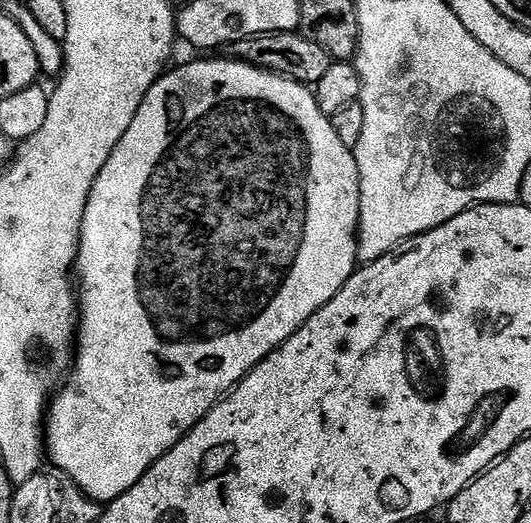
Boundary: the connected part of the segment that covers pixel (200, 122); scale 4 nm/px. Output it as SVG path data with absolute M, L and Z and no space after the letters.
M215 57L199 58L203 59L197 60L196 63L187 63L184 67L177 68L176 71L168 70L160 75L159 80L147 90L141 105L137 109L137 117L133 117L133 125L129 125L125 137L121 137L117 149L113 149L109 161L105 161L101 173L95 178L95 184L89 193L87 208L83 214L83 228L79 230L77 350L69 378L60 386L57 394L52 398L45 416L45 451L50 462L52 459L55 462L52 464L58 470L66 473L90 499L95 500L100 505L112 503L114 499L120 499L125 492L133 489L133 485L137 485L137 481L141 481L143 474L162 455L172 451L217 406L220 399L234 388L235 384L241 382L262 359L278 351L282 343L289 341L289 337L293 337L293 333L297 333L297 329L301 329L301 325L305 325L305 321L309 321L309 317L313 317L313 313L320 311L347 284L349 277L355 274L359 263L359 170L357 169L355 153L352 148L343 144L341 137L337 137L337 129L333 129L329 116L321 113L321 109L315 100L314 90L306 83L298 83L292 79L274 75L272 71L262 71L259 67L254 67L248 63L232 61L230 58L227 58L228 60L211 59Z

